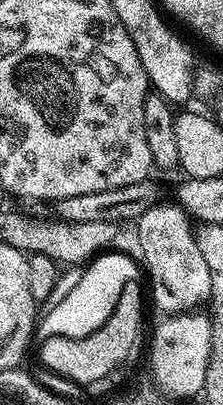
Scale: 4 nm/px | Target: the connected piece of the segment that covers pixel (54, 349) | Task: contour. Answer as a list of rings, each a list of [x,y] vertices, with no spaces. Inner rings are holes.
[[[140,280],[127,282],[119,294],[114,310],[106,322],[97,330],[82,338],[51,337],[40,342],[41,361],[53,373],[66,377],[81,387],[103,379],[103,375],[118,372],[121,364],[129,357],[129,352],[137,345],[137,336],[141,333],[141,316],[145,313],[147,297],[141,294]]]

